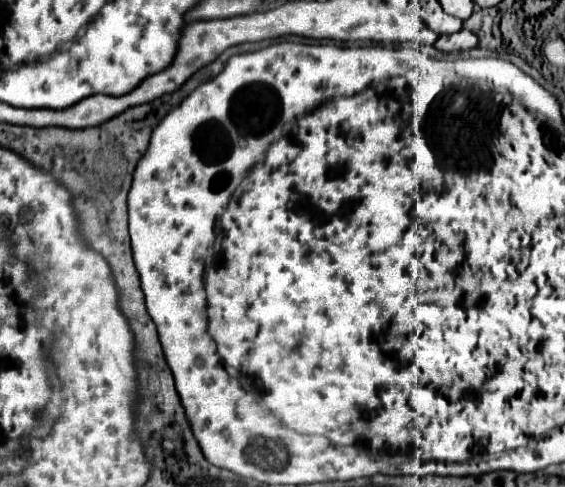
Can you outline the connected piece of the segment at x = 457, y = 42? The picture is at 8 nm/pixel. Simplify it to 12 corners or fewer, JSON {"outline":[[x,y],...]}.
{"outline":[[467,29],[441,35],[439,51],[465,51],[477,47],[475,33]]}

